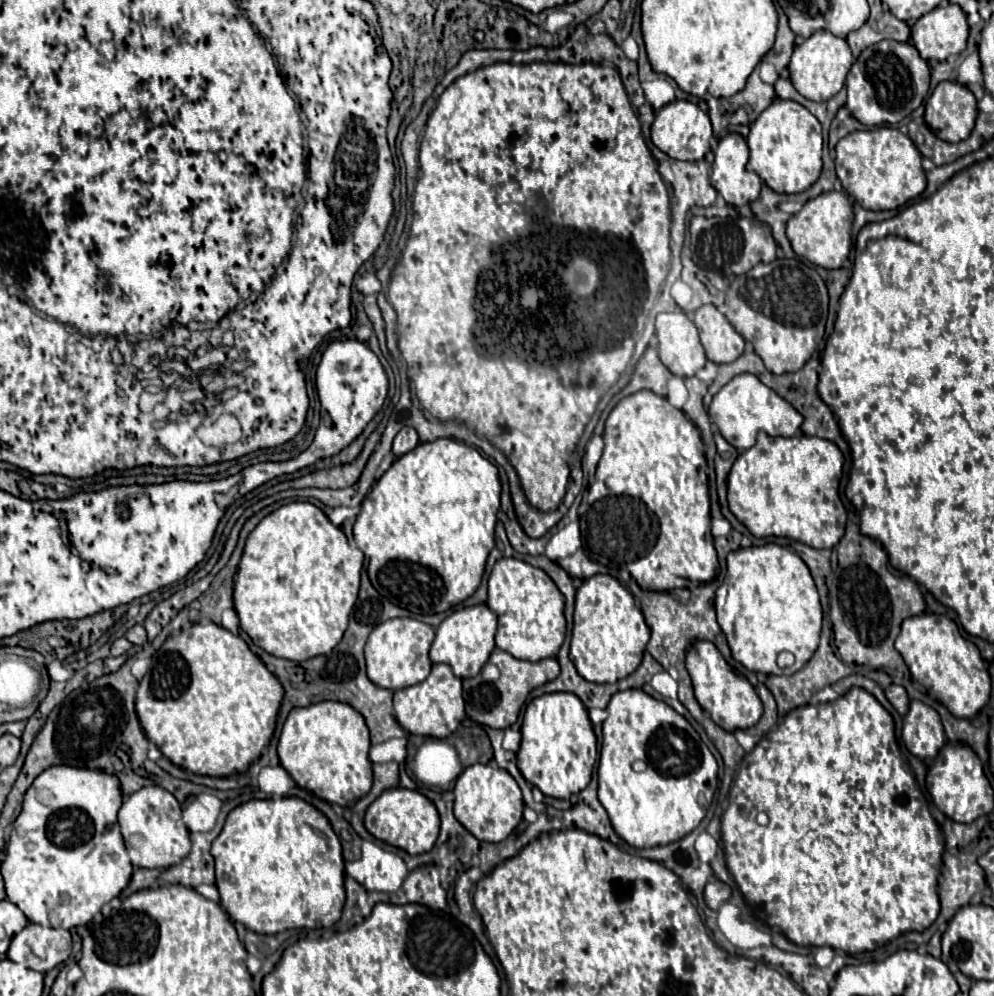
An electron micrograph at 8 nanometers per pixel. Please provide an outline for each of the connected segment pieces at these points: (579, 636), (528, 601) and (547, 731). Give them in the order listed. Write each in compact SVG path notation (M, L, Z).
M596 574L582 582L576 592L574 628L570 640L570 658L582 678L588 682L618 682L632 674L642 662L650 628L644 622L632 594L612 576Z
M500 558L488 578L488 608L498 616L496 646L518 660L554 658L566 636L564 596L552 578L522 560Z
M544 694L528 704L522 720L522 744L518 750L516 764L520 774L530 784L540 788L544 796L568 800L572 794L582 792L592 778L596 758L596 736L588 712L576 694Z

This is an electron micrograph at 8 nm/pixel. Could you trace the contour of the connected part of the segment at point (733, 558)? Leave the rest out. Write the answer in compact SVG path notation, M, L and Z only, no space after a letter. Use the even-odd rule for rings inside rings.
M764 544L730 552L724 584L716 590L714 606L732 658L752 672L790 676L818 648L822 628L818 590L804 560L784 546ZM784 650L792 652L796 662L786 670L778 670L776 656Z

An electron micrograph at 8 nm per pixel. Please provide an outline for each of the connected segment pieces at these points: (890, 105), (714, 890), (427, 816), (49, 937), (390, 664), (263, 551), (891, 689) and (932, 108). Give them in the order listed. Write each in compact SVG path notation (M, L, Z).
M882 40L874 46L868 46L858 60L854 60L846 76L846 88L846 108L856 120L866 126L898 124L924 102L930 88L930 66L918 56L910 42Z
M712 880L706 884L704 888L704 902L716 910L720 906L720 902L726 902L730 898L730 886L720 882L720 880Z
M390 788L388 792L382 792L368 806L364 816L364 826L376 840L402 848L408 854L424 854L436 842L436 836L440 832L440 818L436 806L424 794L406 788Z
M28 924L10 944L10 950L8 950L8 958L14 960L16 964L22 962L26 968L32 968L32 970L38 970L38 972L48 972L52 970L54 966L62 964L72 952L72 938L70 938L70 932L64 930L64 928L46 928L46 926L40 926L40 924Z
M392 618L382 622L370 632L368 642L364 646L368 678L378 688L388 688L388 690L400 690L422 682L432 668L432 662L428 658L432 640L434 640L434 628L424 622L412 618Z
M310 502L280 506L260 520L260 524L246 538L232 596L234 610L240 618L240 628L256 646L276 658L302 662L332 652L332 648L342 640L348 626L348 616L358 598L356 592L360 586L362 562L364 554L348 544L344 532L334 526L320 508Z
M892 684L892 686L888 686L888 688L884 690L884 694L886 694L888 702L896 708L896 712L898 712L900 716L904 716L904 714L908 712L908 704L910 704L910 700L908 700L908 694L906 694L906 690L904 690L902 686Z
M940 82L926 102L924 120L940 140L960 142L970 136L976 116L976 98L966 86Z

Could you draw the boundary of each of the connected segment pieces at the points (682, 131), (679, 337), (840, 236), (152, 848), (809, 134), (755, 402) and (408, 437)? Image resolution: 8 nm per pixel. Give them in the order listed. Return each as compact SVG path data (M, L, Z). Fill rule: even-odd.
M674 100L666 104L652 124L652 142L670 158L676 160L702 160L710 150L712 140L712 124L706 112L702 112L696 104L686 100Z
M682 310L656 316L656 338L658 358L674 376L694 376L706 364L698 330Z
M832 190L816 196L814 200L808 200L804 208L788 220L786 236L792 242L792 250L798 256L804 256L816 266L832 270L832 268L840 268L848 260L850 244L852 244L850 238L852 222L854 222L854 212L848 196Z
M148 786L130 794L118 810L118 824L134 866L162 870L182 862L190 852L190 832L182 822L180 804L168 790L160 786Z
M774 98L774 102L758 116L756 122L750 124L750 134L746 138L750 148L748 166L778 194L798 194L810 188L822 170L822 126L804 106L792 102L792 100L780 100Z
M740 374L732 378L714 396L708 408L708 416L718 426L724 440L730 442L736 450L752 448L752 444L756 444L758 432L766 432L768 436L794 436L802 424L802 416L752 374Z
M406 426L406 428L402 428L402 430L396 434L394 444L392 444L392 452L394 452L396 456L402 456L402 454L410 452L412 448L416 448L418 442L420 442L420 440L418 440L416 430L414 430L412 426Z

